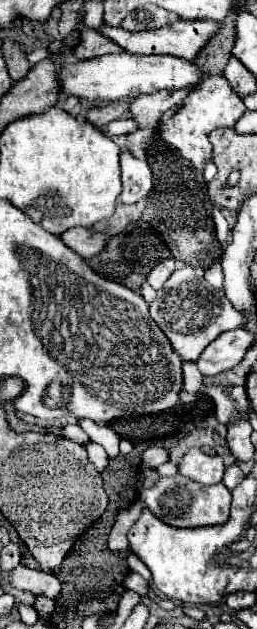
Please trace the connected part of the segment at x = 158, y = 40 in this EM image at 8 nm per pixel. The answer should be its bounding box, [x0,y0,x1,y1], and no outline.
[100,20,220,62]

